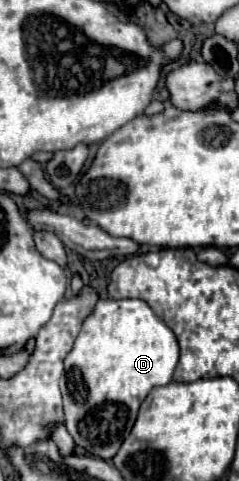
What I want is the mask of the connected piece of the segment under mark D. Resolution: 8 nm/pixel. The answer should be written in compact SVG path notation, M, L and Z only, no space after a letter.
M99 300L83 320L73 350L65 358L61 384L65 426L75 444L109 460L129 436L139 406L155 386L173 380L179 346L173 330L143 300Z

